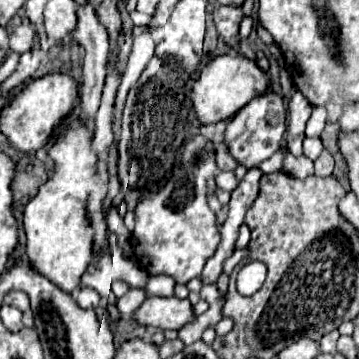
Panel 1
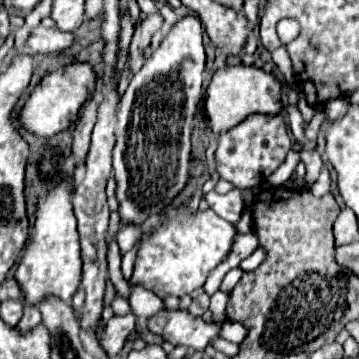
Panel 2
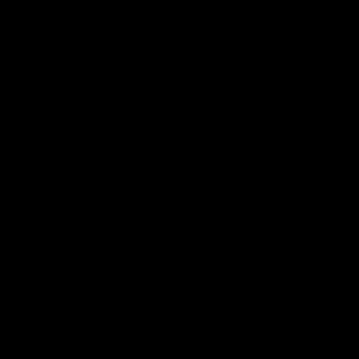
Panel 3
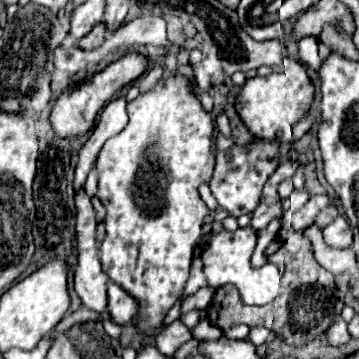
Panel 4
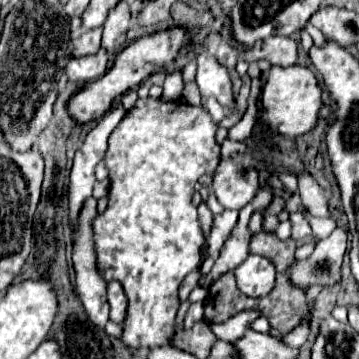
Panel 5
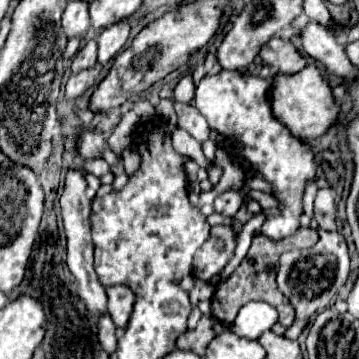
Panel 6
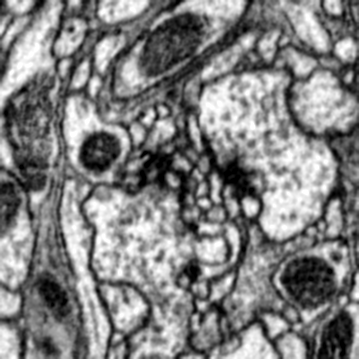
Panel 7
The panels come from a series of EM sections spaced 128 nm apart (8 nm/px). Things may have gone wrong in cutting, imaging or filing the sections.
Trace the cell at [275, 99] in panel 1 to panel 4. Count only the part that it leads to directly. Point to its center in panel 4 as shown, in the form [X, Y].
[239, 175]

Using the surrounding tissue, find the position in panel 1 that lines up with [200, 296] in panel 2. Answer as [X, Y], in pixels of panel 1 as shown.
[202, 287]

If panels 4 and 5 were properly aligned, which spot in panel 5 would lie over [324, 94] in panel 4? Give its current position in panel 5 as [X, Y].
[323, 102]

